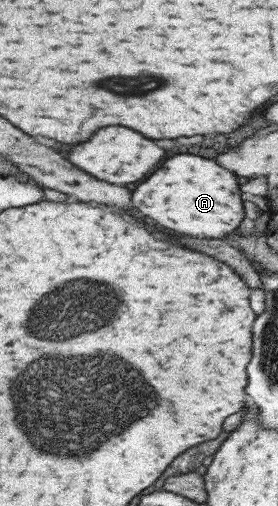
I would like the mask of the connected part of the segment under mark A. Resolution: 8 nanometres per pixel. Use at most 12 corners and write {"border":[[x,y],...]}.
{"border":[[175,155],[133,191],[155,223],[225,239],[243,219],[233,173]]}

